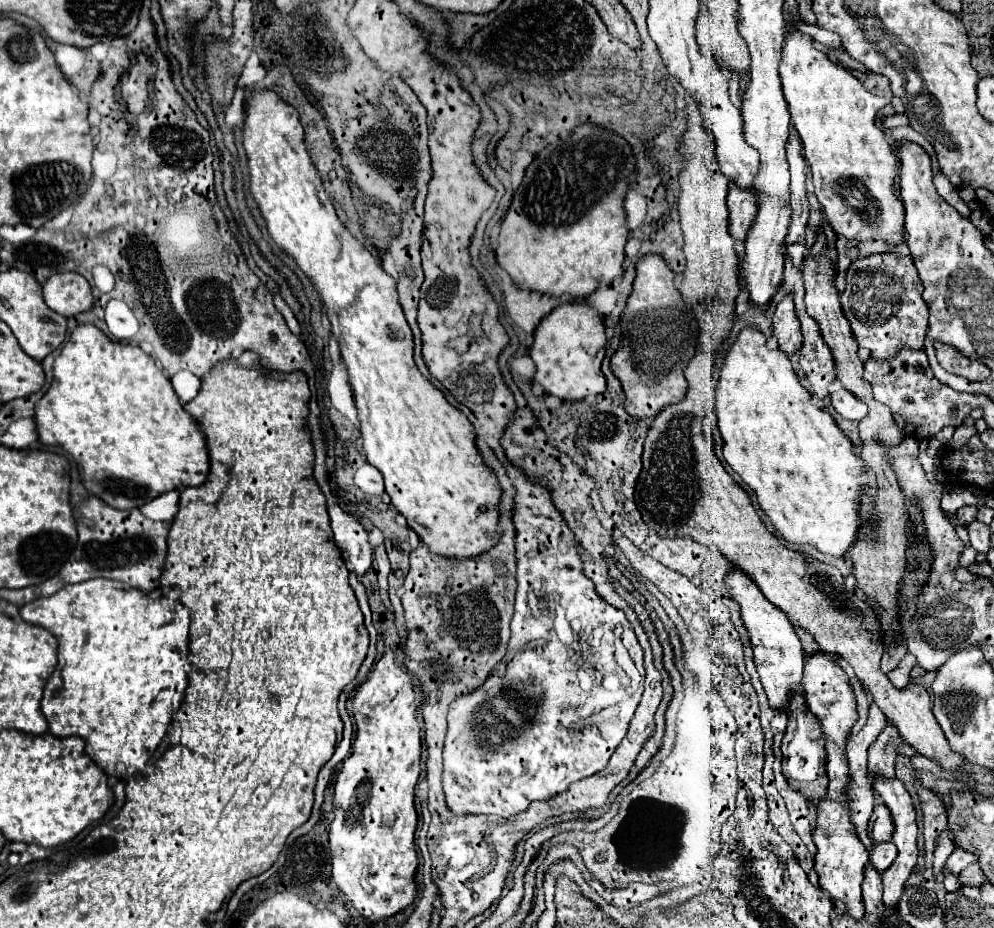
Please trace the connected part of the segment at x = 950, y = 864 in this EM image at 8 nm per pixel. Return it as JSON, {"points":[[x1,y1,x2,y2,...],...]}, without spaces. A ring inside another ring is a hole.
{"points":[[955,848,955,852,947,858,945,868,953,874,959,874,963,868,967,868,971,862,975,862,975,856,971,856,971,852,965,852,963,848]]}

